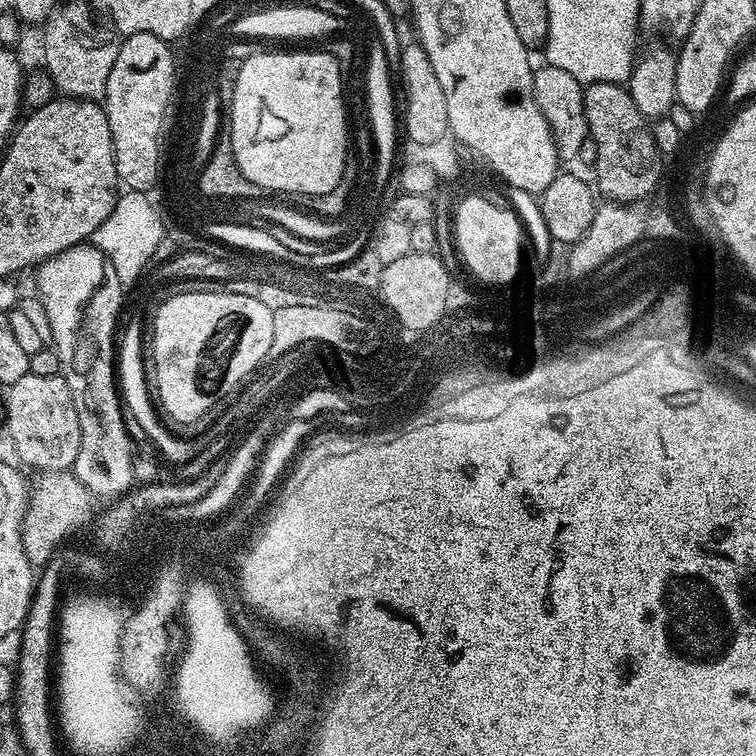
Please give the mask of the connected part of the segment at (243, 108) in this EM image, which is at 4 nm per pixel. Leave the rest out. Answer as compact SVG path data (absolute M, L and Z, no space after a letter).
M331 51L326 52L260 52L257 56L243 57L243 64L238 70L237 81L234 84L233 102L230 107L230 121L232 124L232 142L234 158L238 162L238 170L246 174L250 182L254 182L261 190L268 188L272 192L285 194L289 189L300 189L303 192L324 192L332 188L340 175L341 156L344 149L344 125L342 106L346 97L344 80L340 77L341 61L336 59Z

